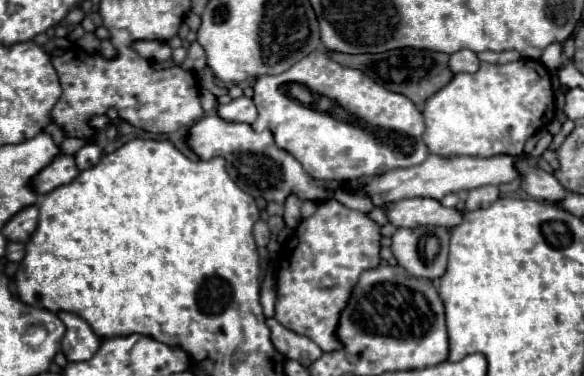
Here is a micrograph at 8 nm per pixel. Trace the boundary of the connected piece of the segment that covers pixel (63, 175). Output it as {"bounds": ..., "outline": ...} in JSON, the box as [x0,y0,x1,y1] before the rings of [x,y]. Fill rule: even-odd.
{"bounds":[32,154,80,194],"outline":[[[62,154],[62,156],[56,156],[54,162],[52,162],[50,166],[46,166],[46,168],[32,180],[32,186],[36,188],[38,194],[48,194],[50,190],[72,182],[78,174],[80,174],[80,170],[76,168],[74,156]]]}

